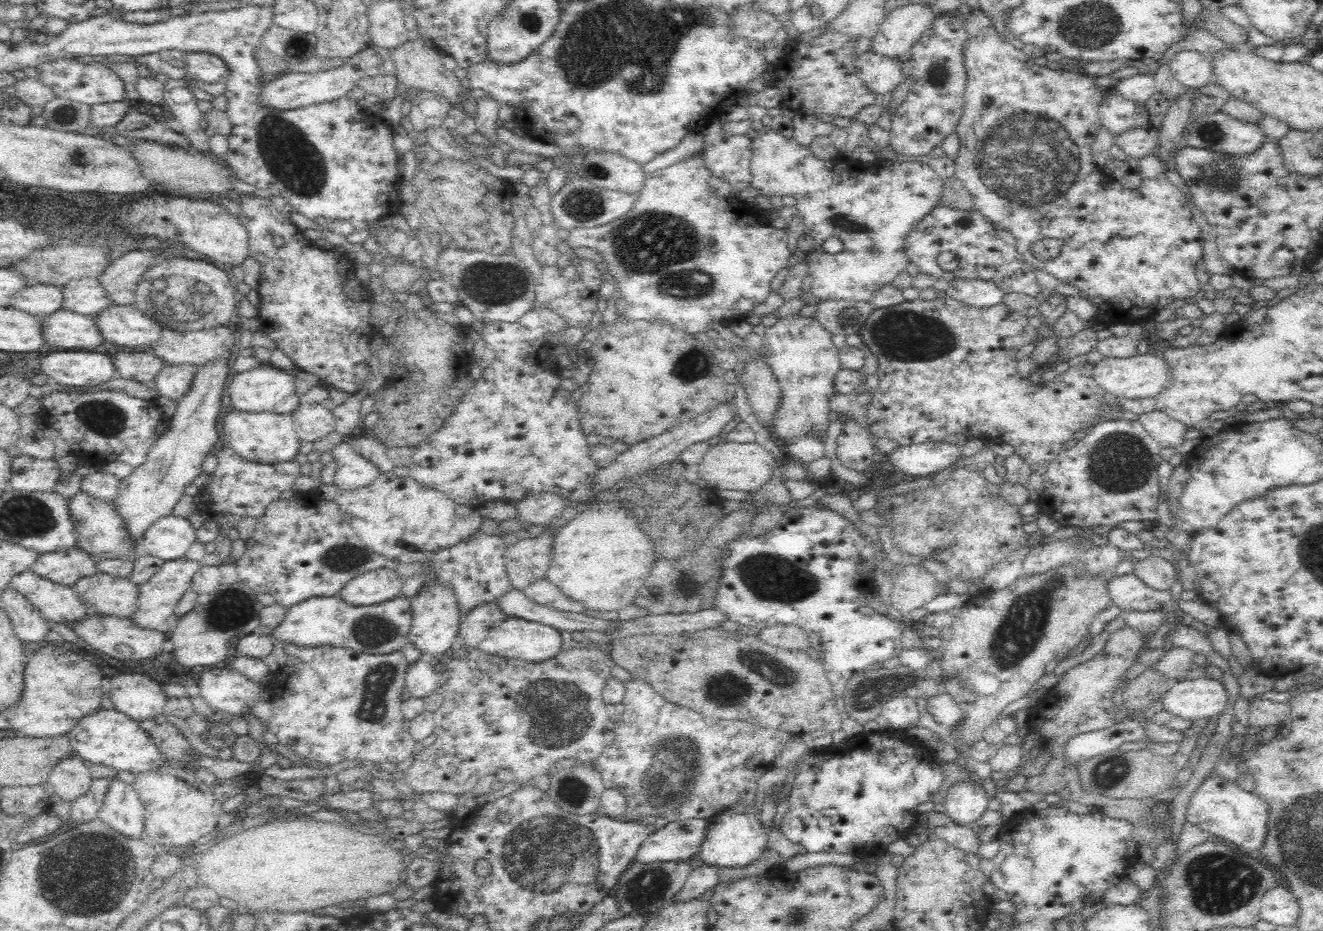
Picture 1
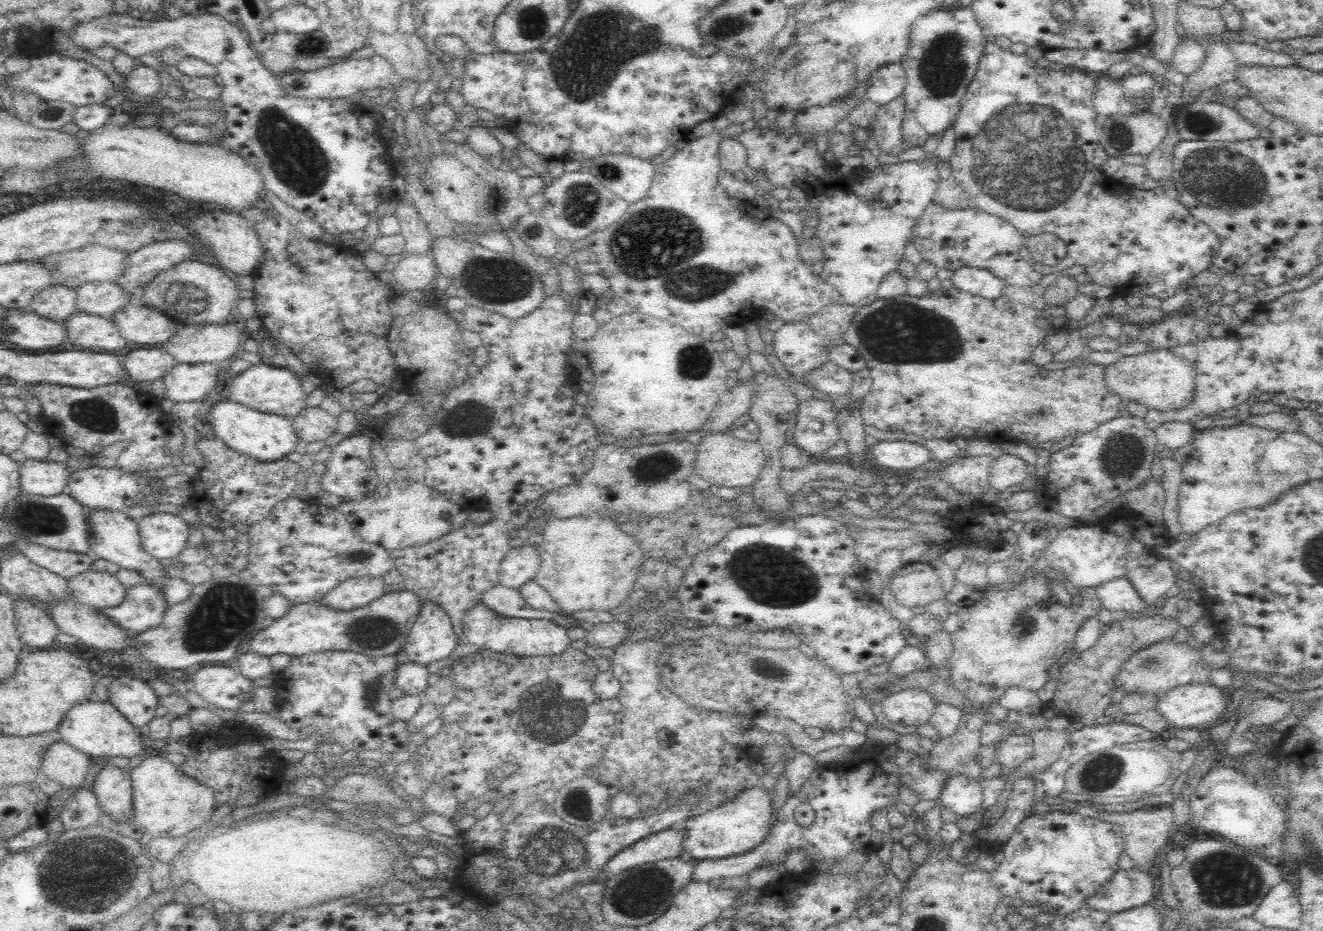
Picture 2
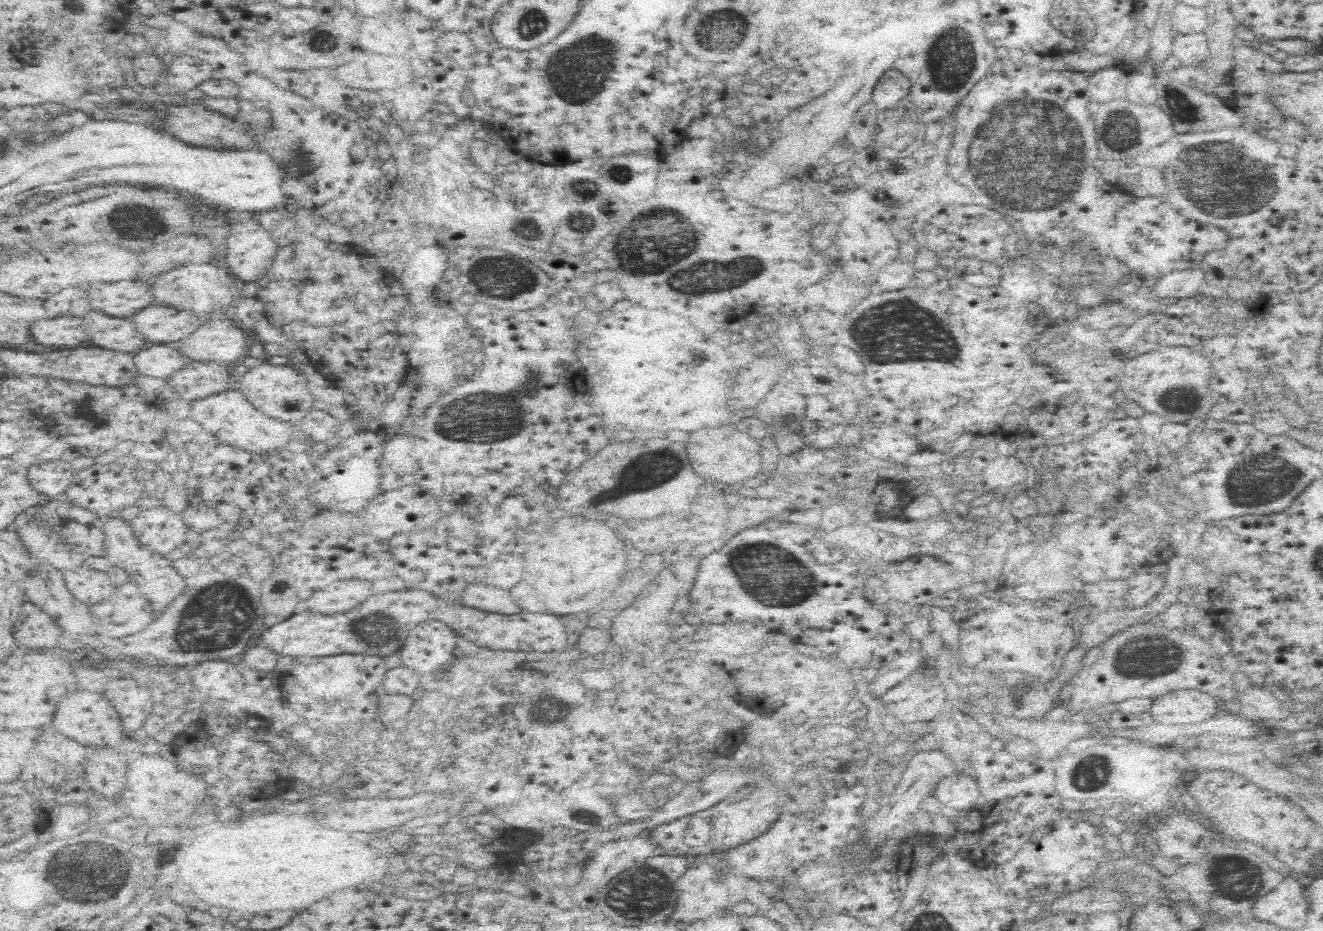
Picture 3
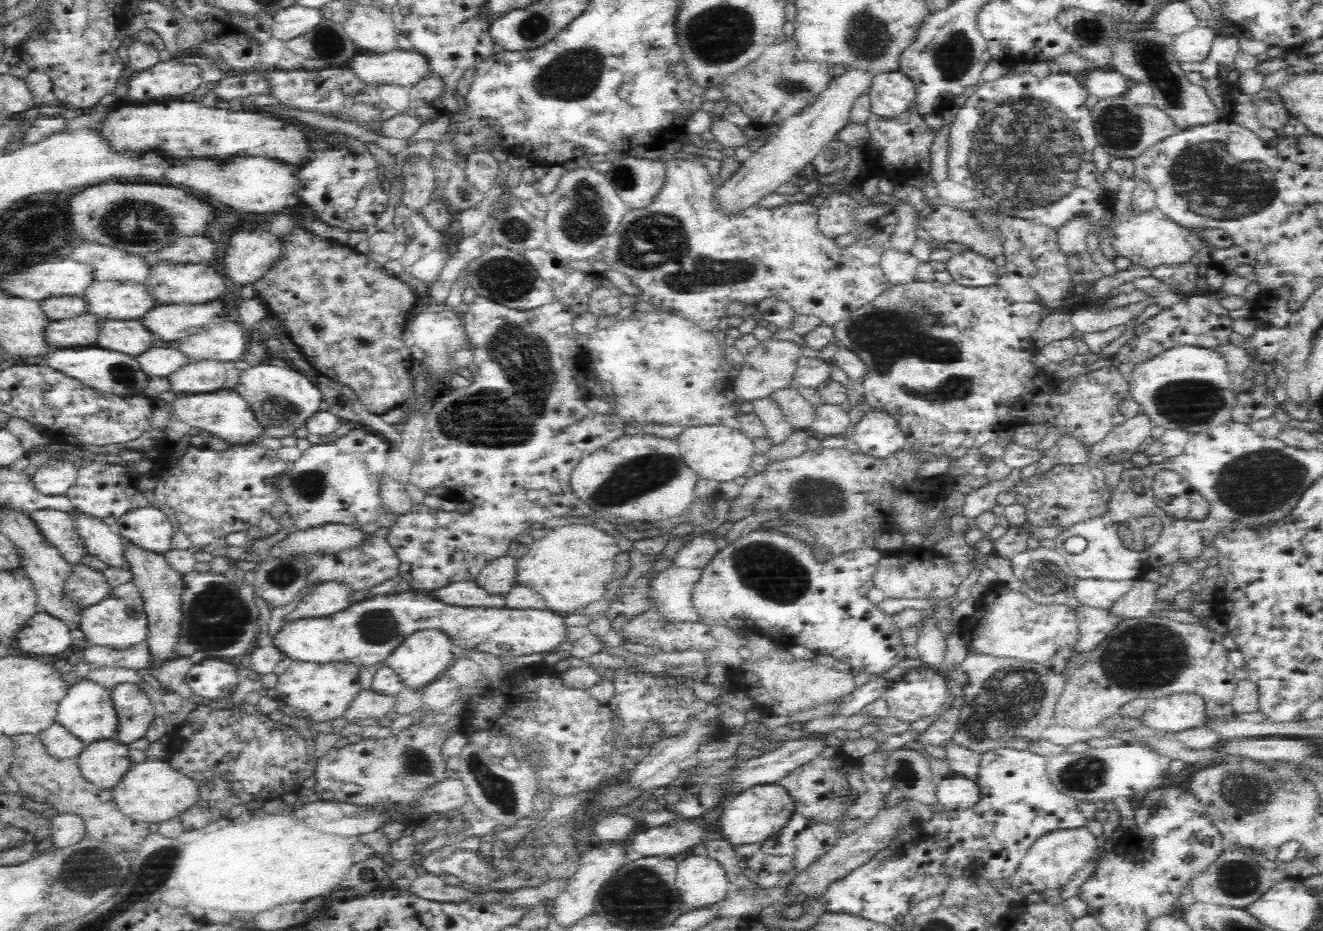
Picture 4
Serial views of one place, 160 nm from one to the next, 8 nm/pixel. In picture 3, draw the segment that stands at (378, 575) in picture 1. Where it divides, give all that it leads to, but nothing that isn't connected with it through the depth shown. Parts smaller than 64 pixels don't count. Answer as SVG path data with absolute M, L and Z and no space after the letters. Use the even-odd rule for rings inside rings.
M339 580L315 590L310 597L304 599L299 603L299 608L306 611L314 611L320 614L334 614L337 612L344 612L354 605L357 605L361 600L368 598L376 592L378 586L370 581L364 582L361 580Z

